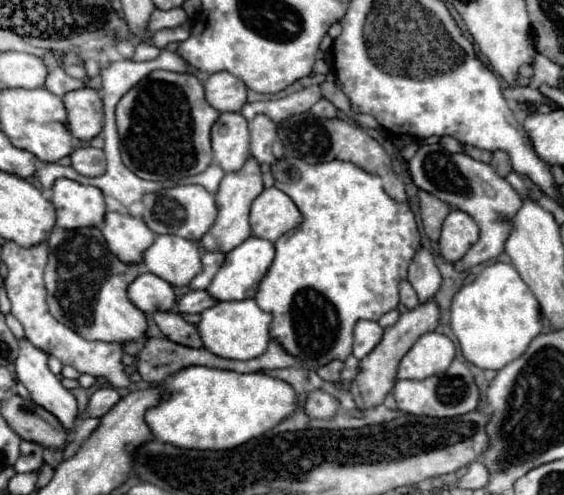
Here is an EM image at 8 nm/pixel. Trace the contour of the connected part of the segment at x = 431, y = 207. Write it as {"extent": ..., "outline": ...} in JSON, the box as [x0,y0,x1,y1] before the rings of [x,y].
{"extent":[419,191,451,241],"outline":[[[419,191],[419,201],[421,201],[423,229],[431,241],[439,241],[443,221],[447,217],[447,213],[451,211],[451,207],[447,203],[439,201],[437,197],[431,197],[429,193],[423,193],[423,191]]]}

